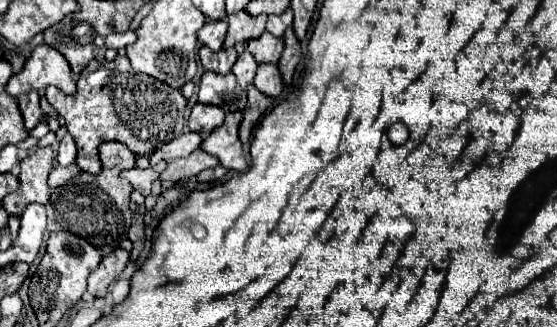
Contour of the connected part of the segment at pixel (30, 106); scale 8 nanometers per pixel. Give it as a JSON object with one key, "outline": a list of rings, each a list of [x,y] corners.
{"outline":[[[29,91],[29,93],[23,93],[17,97],[17,103],[21,107],[21,113],[23,113],[23,121],[25,121],[25,129],[31,131],[33,127],[37,127],[45,113],[43,109],[39,107],[39,93],[37,91]]]}

